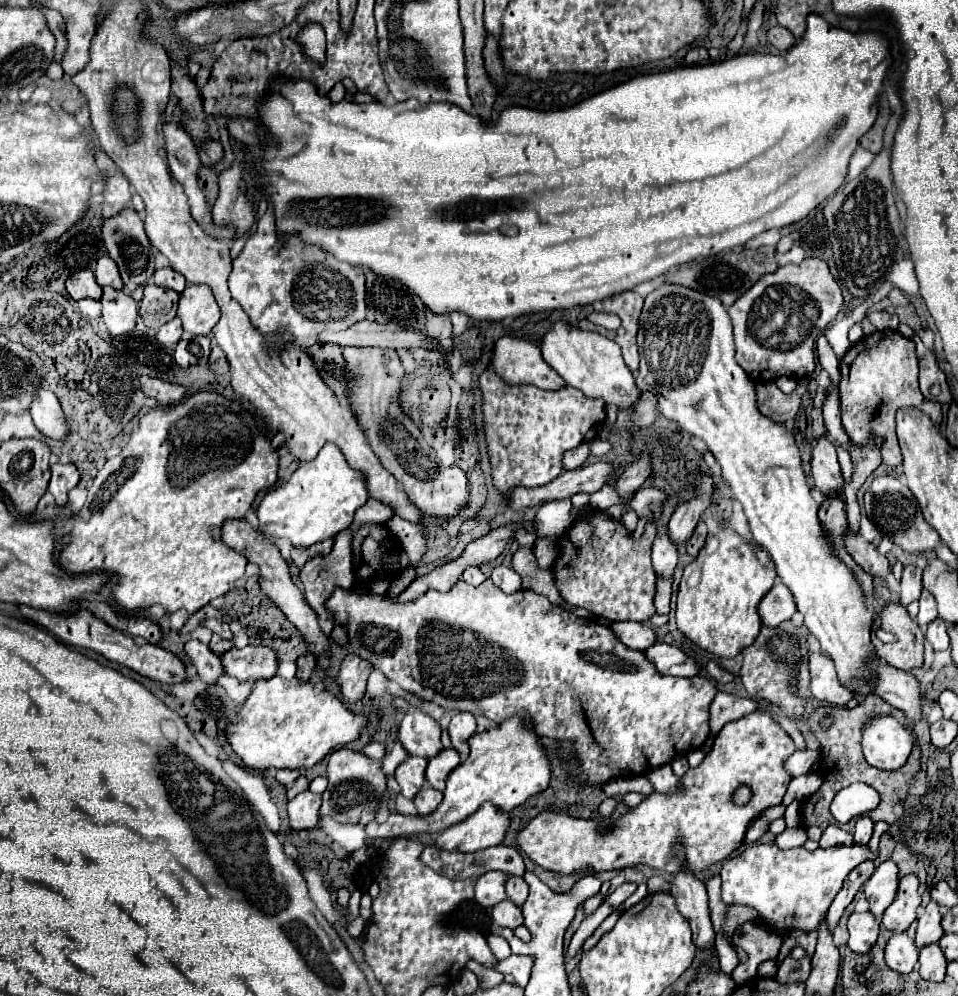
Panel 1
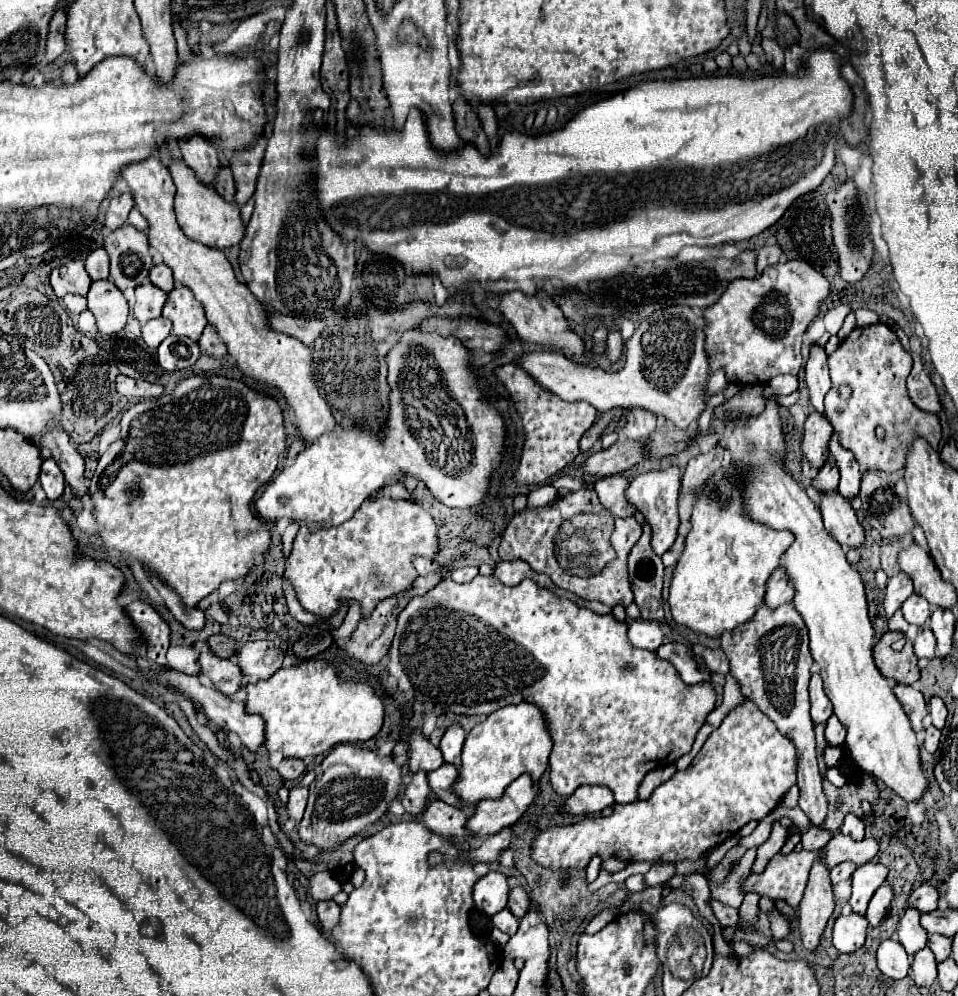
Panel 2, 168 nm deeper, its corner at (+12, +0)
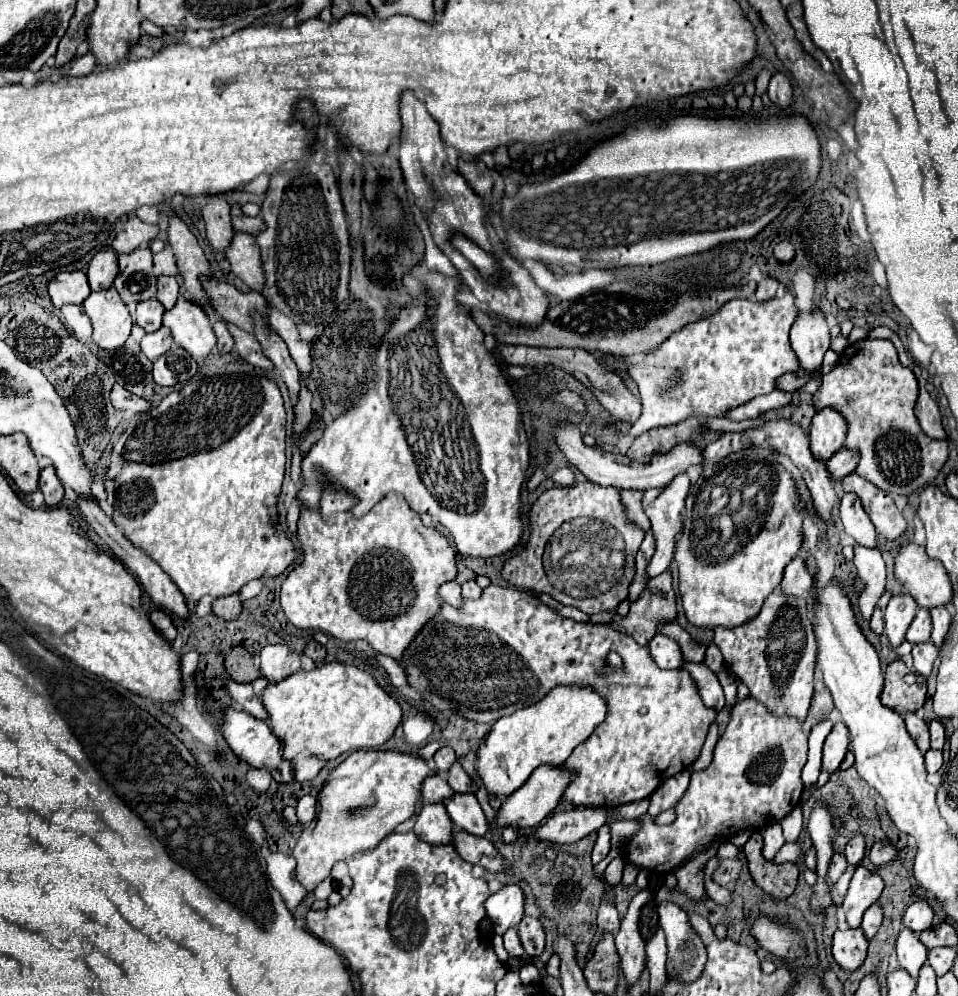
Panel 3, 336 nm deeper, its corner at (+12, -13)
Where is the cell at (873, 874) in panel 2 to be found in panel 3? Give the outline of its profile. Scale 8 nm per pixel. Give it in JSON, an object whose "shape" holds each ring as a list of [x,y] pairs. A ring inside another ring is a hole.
{"shape":[[[864,865],[856,867],[854,877],[850,881],[850,887],[848,887],[848,893],[840,905],[846,913],[846,921],[850,927],[860,927],[864,911],[872,903],[878,901],[882,889],[884,889],[884,883],[876,873],[872,873]]]}

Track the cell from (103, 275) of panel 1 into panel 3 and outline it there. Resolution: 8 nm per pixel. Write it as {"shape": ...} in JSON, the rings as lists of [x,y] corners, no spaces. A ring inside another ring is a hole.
{"shape":[[[100,251],[88,263],[88,283],[92,291],[102,291],[112,285],[118,275],[118,253]]]}

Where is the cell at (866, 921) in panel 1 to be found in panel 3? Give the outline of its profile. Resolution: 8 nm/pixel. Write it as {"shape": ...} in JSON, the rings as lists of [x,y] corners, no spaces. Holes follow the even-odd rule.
{"shape":[[[846,929],[834,933],[832,955],[844,971],[856,971],[866,959],[866,949],[868,941],[862,935],[862,929]]]}

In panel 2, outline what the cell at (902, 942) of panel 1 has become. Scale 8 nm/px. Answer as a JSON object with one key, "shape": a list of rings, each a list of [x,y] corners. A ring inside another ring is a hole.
{"shape":[[[884,940],[878,948],[878,968],[888,978],[904,978],[910,970],[910,958],[900,942]]]}

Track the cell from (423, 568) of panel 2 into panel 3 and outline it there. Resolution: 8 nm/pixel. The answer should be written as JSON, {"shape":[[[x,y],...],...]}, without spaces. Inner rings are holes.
{"shape":[[[450,581],[450,583],[444,583],[442,587],[440,587],[440,595],[442,595],[442,599],[446,601],[446,603],[450,603],[452,607],[462,607],[462,601],[464,601],[464,597],[462,597],[462,593],[460,593],[460,585],[456,583],[456,581]]]}

